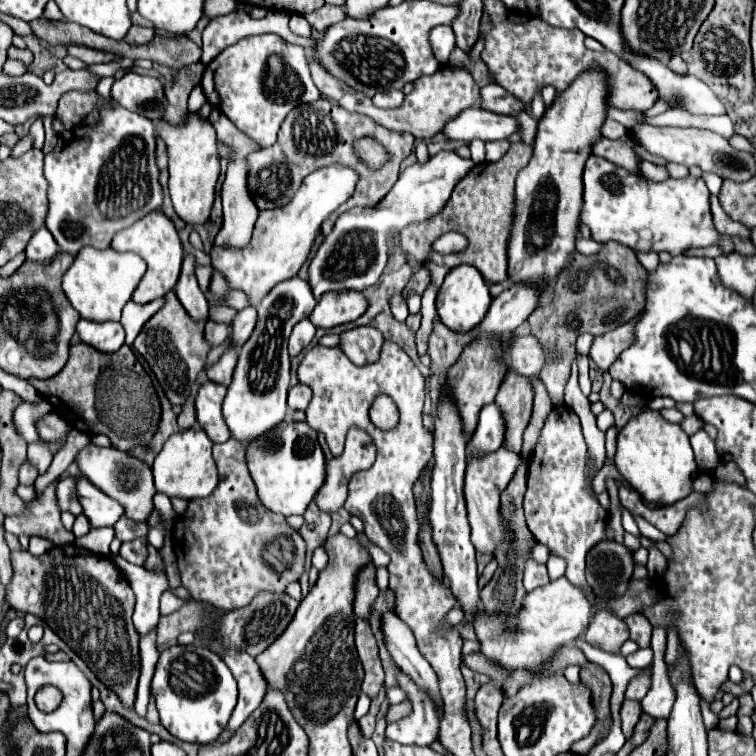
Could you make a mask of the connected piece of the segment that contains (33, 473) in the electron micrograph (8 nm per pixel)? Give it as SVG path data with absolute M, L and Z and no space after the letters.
M25 460L19 468L19 484L27 484L27 486L35 484L37 476L39 476L39 470L29 460Z

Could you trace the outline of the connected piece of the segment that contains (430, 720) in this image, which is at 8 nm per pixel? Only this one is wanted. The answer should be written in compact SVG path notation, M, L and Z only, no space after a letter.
M399 670L399 682L397 682L407 694L413 704L411 716L387 724L385 738L399 742L399 744L417 744L417 746L429 746L439 732L439 716L435 712L435 706L431 700Z

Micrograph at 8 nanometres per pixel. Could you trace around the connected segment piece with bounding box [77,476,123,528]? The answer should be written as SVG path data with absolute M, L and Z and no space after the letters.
M79 476L77 480L77 498L91 528L113 526L123 514L123 506L117 504L117 500L103 496L103 492L99 492L99 488L95 488L85 476Z

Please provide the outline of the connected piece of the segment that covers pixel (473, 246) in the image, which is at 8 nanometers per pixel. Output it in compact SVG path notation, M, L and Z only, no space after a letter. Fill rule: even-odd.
M511 144L509 152L499 162L481 162L467 172L467 176L455 186L447 206L435 220L427 220L421 228L405 228L399 236L401 252L411 268L419 268L425 262L435 262L447 268L461 264L471 264L479 268L485 282L507 282L507 232L511 230L511 200L515 178L521 168L527 166L533 148L525 144ZM447 232L459 232L467 238L467 248L463 252L439 254L433 250L433 242Z

